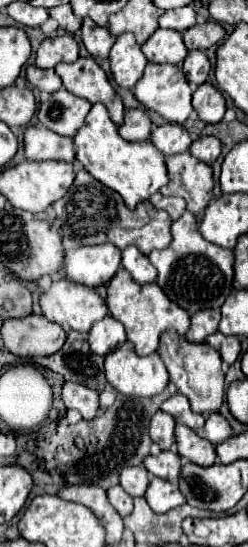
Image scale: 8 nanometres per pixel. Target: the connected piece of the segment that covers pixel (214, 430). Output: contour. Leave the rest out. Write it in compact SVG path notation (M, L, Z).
M211 413L211 415L207 415L205 427L199 429L197 435L211 441L213 445L219 445L231 437L231 425L221 413Z

